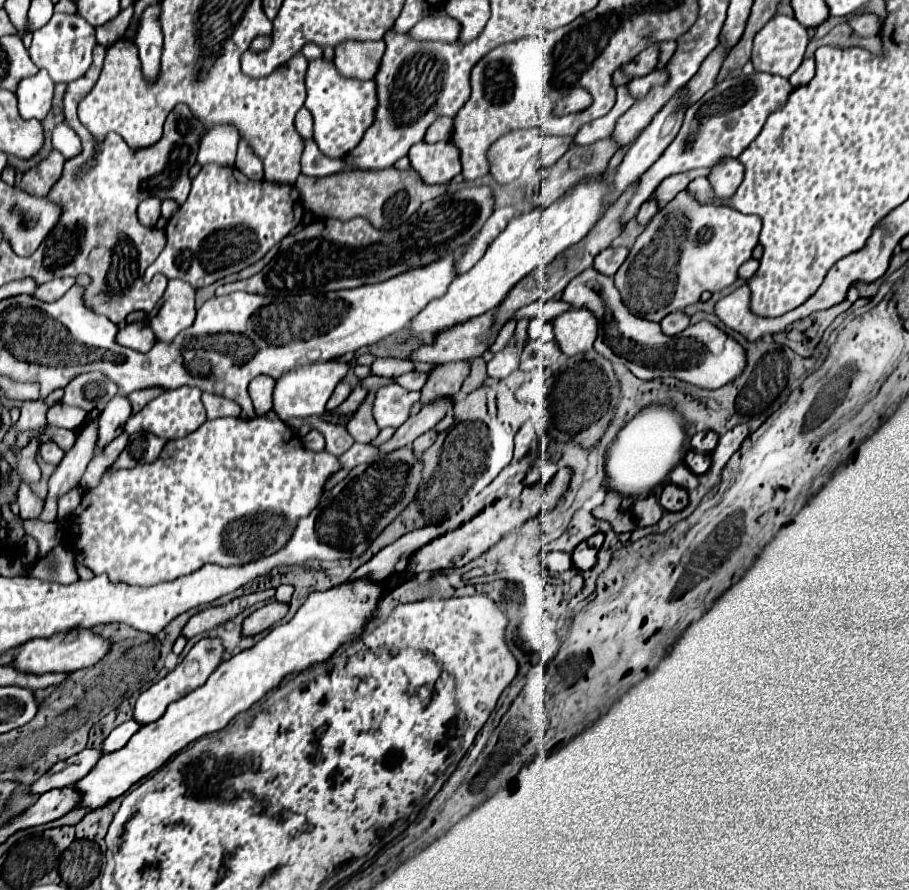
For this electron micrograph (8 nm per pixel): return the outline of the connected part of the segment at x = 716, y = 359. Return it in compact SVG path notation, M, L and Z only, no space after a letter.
M588 268L582 274L578 274L566 286L562 300L570 302L572 308L592 310L600 326L594 342L594 350L604 358L608 358L612 364L626 366L634 376L642 380L672 376L682 382L694 384L698 388L714 390L732 382L732 378L736 378L746 366L744 348L706 320L688 326L684 332L676 336L666 336L662 334L656 322L648 322L632 316L630 310L626 310L626 306L622 304L614 280L596 272L594 268Z

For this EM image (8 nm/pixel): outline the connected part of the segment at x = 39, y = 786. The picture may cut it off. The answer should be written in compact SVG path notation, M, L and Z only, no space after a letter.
M82 750L76 756L70 756L68 760L62 760L58 764L54 764L42 778L38 778L32 786L30 786L30 794L34 796L42 796L48 790L54 788L66 788L76 784L80 778L84 778L100 760L100 750Z

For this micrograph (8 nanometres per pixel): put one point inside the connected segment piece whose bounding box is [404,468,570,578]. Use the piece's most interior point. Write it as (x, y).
(455, 549)

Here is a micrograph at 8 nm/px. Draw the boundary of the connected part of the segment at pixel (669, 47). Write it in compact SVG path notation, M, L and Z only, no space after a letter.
M669 40L660 43L659 45L660 56L656 70L665 66L668 60L670 60L675 49L676 49L675 41Z

